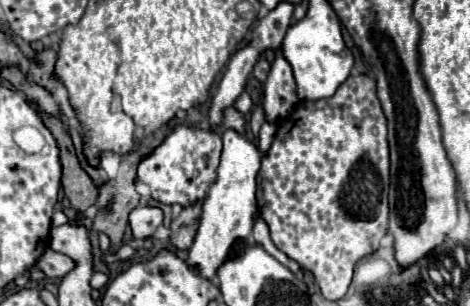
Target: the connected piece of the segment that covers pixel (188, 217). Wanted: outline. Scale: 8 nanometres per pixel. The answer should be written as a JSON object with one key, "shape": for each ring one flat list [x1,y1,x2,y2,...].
{"shape":[[192,205,182,209,182,213,172,221,170,225,170,245,174,245,176,249,190,249,196,231,198,231,198,223,200,223,200,205]]}

